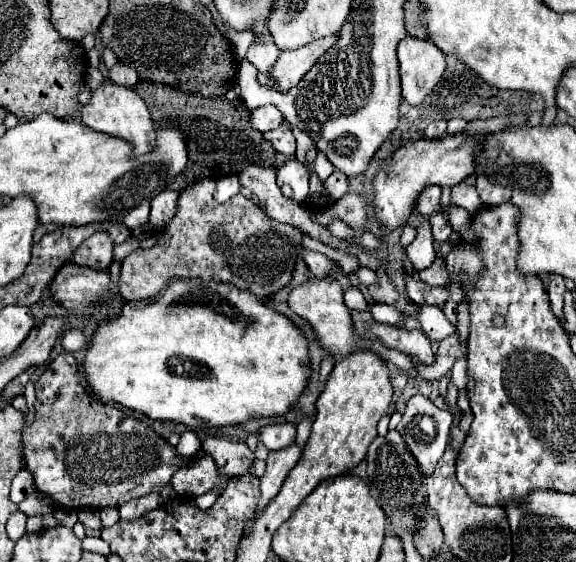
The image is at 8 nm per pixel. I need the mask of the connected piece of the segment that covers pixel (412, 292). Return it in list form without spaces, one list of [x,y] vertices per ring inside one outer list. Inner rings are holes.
[[[405,274],[405,292],[411,302],[415,304],[437,306],[442,309],[445,300],[449,298],[447,287],[433,287],[423,280],[415,280],[415,276]],[[445,296],[445,298],[443,298]]]

